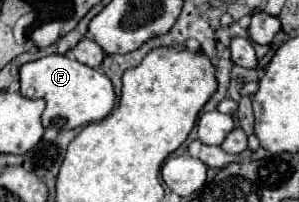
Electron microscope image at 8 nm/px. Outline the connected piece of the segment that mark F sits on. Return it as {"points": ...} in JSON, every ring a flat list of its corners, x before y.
{"points":[[47,55,43,59,25,63,19,69,21,95,29,99,45,99,45,111,41,115,43,127,53,129,75,129,105,119,113,105,115,93,109,77,93,67,79,63,67,55]]}

